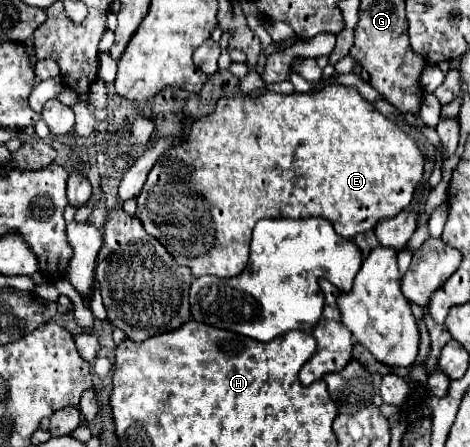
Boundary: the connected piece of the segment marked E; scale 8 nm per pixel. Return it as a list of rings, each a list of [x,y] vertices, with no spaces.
[[[329,85],[329,87],[321,89],[321,91],[291,93],[291,95],[279,95],[279,93],[267,91],[265,95],[257,97],[257,101],[251,99],[251,97],[241,97],[241,95],[219,99],[215,111],[211,115],[205,115],[205,117],[193,121],[187,139],[183,143],[175,145],[175,147],[169,147],[167,151],[169,151],[169,155],[165,153],[153,165],[151,173],[147,175],[143,191],[137,197],[137,217],[143,223],[143,229],[149,235],[153,235],[169,251],[169,255],[179,265],[191,269],[193,277],[201,277],[201,275],[207,275],[207,273],[215,275],[215,277],[237,277],[243,271],[243,267],[247,267],[247,263],[249,263],[251,231],[253,231],[255,223],[261,221],[261,219],[325,217],[325,219],[329,219],[333,223],[333,227],[335,227],[335,231],[339,235],[343,235],[347,239],[353,239],[353,235],[373,229],[381,219],[395,217],[397,213],[407,209],[407,205],[413,199],[415,187],[423,177],[423,165],[425,165],[423,155],[417,149],[415,141],[395,121],[381,115],[353,87],[345,87],[345,85]]]

